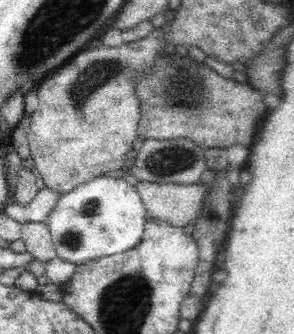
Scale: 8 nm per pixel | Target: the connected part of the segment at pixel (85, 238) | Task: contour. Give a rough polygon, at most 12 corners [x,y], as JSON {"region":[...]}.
{"region":[[95,177],[45,222],[75,265],[135,248],[147,212],[131,180]]}

